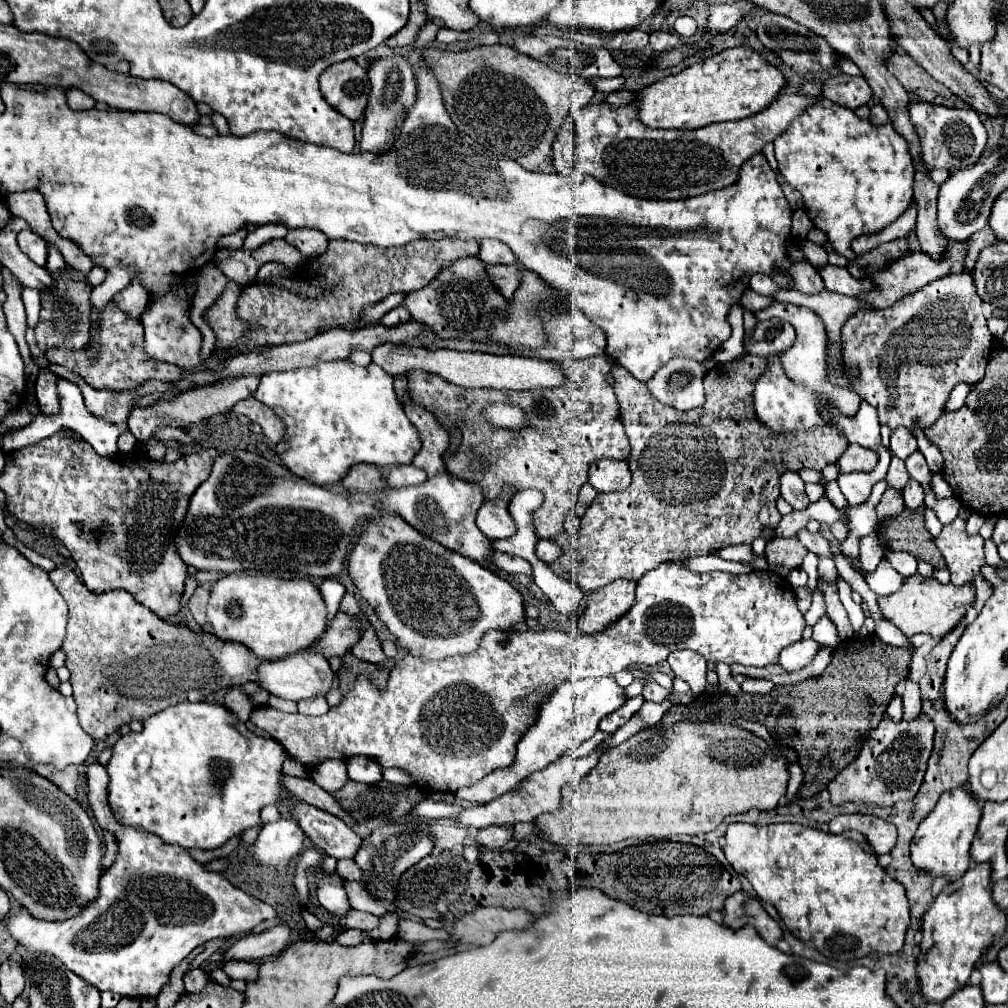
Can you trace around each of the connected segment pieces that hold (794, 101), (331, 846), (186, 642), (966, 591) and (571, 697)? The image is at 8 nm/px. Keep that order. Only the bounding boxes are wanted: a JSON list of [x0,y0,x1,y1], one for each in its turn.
[[571,91,817,199],[287,801,361,859],[49,565,263,739],[877,577,975,639],[456,677,627,803]]

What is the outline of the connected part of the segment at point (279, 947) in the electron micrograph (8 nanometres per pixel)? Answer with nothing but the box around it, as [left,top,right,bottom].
[227,925,291,961]

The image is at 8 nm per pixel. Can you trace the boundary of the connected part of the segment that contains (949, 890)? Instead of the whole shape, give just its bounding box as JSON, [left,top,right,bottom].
[917,863,1007,1003]

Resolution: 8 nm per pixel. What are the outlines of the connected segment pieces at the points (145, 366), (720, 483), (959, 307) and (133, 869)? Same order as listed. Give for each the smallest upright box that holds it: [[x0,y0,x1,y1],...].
[[47,301,183,391],[569,355,849,589],[841,273,991,429],[9,763,277,997]]

